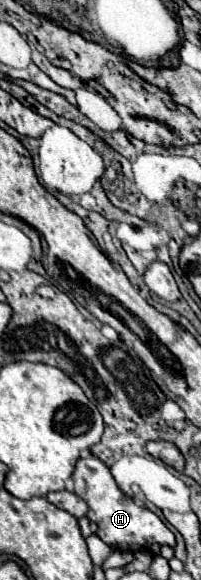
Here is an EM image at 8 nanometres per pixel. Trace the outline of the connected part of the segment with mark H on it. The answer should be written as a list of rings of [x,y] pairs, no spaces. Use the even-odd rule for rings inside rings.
[[[89,455],[87,459],[79,459],[75,465],[75,471],[73,471],[73,483],[75,483],[73,493],[79,495],[89,505],[89,513],[87,513],[89,521],[97,523],[97,527],[99,527],[95,531],[95,535],[111,549],[145,551],[153,543],[175,547],[175,535],[169,531],[169,527],[165,523],[161,523],[161,519],[153,511],[149,511],[147,507],[139,507],[133,499],[123,495],[123,491],[117,487],[115,479],[113,479],[109,467],[101,459],[97,459],[93,455]]]

